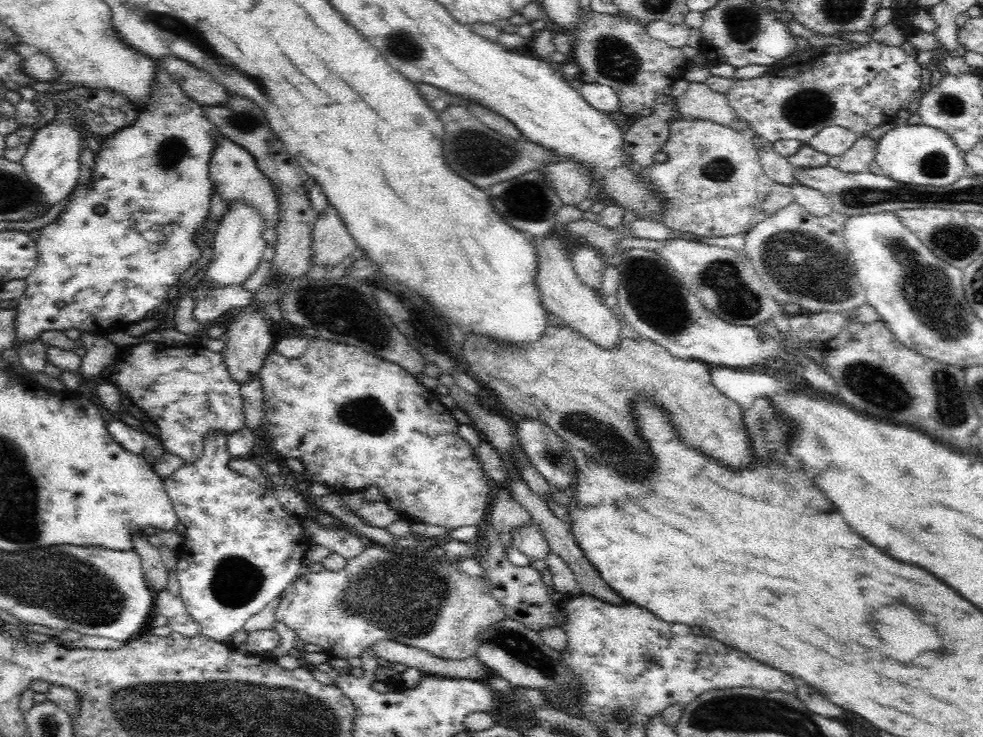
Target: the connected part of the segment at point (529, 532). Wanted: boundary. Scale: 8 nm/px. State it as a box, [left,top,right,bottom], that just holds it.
[511,522,551,566]

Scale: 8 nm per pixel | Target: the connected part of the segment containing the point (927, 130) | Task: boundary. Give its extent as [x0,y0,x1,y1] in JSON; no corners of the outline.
[875,124,967,187]

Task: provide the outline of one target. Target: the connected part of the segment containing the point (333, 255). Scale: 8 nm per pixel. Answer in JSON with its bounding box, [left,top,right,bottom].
[312,205,357,268]

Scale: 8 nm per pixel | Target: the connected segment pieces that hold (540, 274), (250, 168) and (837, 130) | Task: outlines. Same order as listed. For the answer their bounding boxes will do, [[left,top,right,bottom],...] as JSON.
[[535,237,622,350],[209,136,279,246],[807,126,857,156]]

